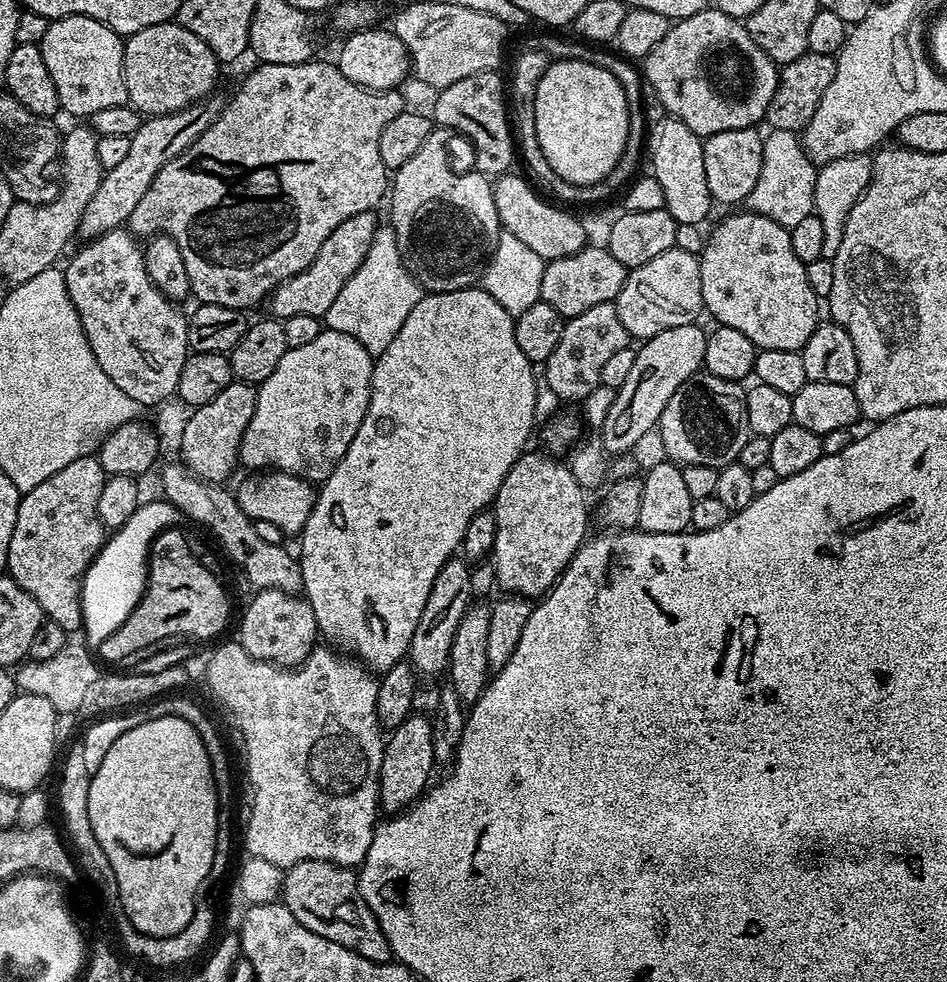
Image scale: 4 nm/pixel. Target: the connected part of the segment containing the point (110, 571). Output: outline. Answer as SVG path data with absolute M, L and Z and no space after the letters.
M157 498L149 502L141 503L140 508L130 517L126 526L115 529L105 539L103 548L92 561L88 571L84 574L84 623L82 636L99 646L126 622L126 618L138 606L140 599L144 597L146 577L148 575L148 551L152 549L152 543L156 536L168 528L175 528L182 520L182 513L163 498Z

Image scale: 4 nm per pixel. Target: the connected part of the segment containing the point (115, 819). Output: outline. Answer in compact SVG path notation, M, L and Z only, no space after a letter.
M153 722L122 737L120 744L115 744L112 752L108 751L108 760L104 760L104 768L100 768L100 776L96 776L96 784L92 784L92 824L96 824L96 836L102 851L112 856L112 865L107 870L115 870L116 876L120 876L120 892L124 892L124 904L128 904L132 920L136 920L144 932L176 932L176 928L188 920L188 912L192 912L192 892L196 892L200 876L208 872L208 860L212 860L212 836L216 836L216 796L212 796L212 772L208 772L208 756L204 756L204 748L200 748L196 732L174 730L171 726Z

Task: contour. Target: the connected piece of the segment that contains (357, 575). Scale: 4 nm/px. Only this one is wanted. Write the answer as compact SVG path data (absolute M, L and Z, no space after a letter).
M480 286L421 295L418 306L414 306L414 310L410 310L410 315L406 317L406 322L402 322L402 330L394 334L394 342L390 342L390 346L386 346L386 350L382 350L382 354L375 357L372 365L372 397L366 410L366 418L362 418L362 426L358 426L358 434L354 434L350 450L346 450L338 466L334 466L334 470L319 485L310 518L298 536L298 559L304 583L302 592L314 610L319 635L323 639L325 636L329 645L351 654L373 673L388 672L390 666L401 663L408 656L414 630L418 630L418 618L422 618L422 610L426 610L426 598L430 598L430 590L434 586L434 578L438 578L438 570L442 570L442 566L446 566L446 562L457 555L464 542L466 526L470 526L470 518L491 505L498 494L498 486L502 486L506 474L510 474L518 458L529 447L528 439L532 436L532 427L537 427L538 424L537 373L532 372L532 368L533 361L528 360L518 347L515 319L509 312L502 310L502 306L494 302L494 298L490 298L490 294Z

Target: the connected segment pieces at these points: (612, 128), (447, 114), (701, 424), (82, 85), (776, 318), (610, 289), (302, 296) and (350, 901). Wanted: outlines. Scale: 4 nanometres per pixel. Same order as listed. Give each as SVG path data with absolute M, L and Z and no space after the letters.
M553 60L552 65L542 74L534 98L534 126L538 134L538 146L550 162L550 170L558 178L566 178L574 186L590 186L602 182L610 170L622 158L628 145L628 99L614 74L602 70L585 60Z
M493 70L482 74L470 74L470 78L462 78L454 82L454 86L446 86L435 93L436 101L430 104L430 116L439 127L447 128L453 133L461 132L472 143L476 151L475 171L484 176L495 178L503 176L513 167L512 159L517 159L518 148L514 143L514 128L510 123L510 108L506 103L506 84L500 81L499 71Z
M706 370L695 372L678 390L674 390L674 398L666 402L666 410L662 410L658 433L660 440L664 443L667 459L681 465L687 466L710 466L711 468L722 469L727 464L735 464L742 454L742 446L746 446L748 437L748 419L746 418L746 391L743 383L718 378Z
M65 16L62 20L53 20L49 23L39 45L42 58L50 70L50 78L54 78L54 90L58 90L58 102L65 113L68 111L72 116L91 118L94 114L98 114L98 110L128 104L126 82L122 74L124 40L114 30L110 30L110 26L89 16Z
M733 212L736 213L726 217L713 230L712 236L710 232L704 251L699 254L702 298L707 315L709 312L716 319L717 325L742 330L742 334L746 334L746 338L750 338L750 342L754 342L757 349L799 352L806 346L806 338L814 334L822 304L814 290L810 290L806 265L798 258L798 254L794 254L794 246L790 246L790 231L757 212Z
M586 246L578 254L545 263L540 298L543 303L554 306L554 310L558 310L562 317L571 318L593 306L613 303L626 282L629 269L624 268L622 262L608 252L607 247L592 247Z
M370 211L354 214L354 218L346 218L346 222L342 222L342 226L338 226L338 230L334 230L334 234L326 238L326 242L322 242L322 250L318 250L314 262L310 262L306 270L294 274L294 278L284 280L272 291L266 301L266 308L272 311L269 313L281 322L294 318L294 314L310 314L323 318L338 298L342 286L346 286L346 282L354 278L354 270L358 270L366 254L370 254L370 246L378 227L376 215L375 211Z
M321 860L298 862L284 872L282 903L306 930L314 930L314 934L322 934L322 938L330 938L330 942L338 942L376 964L387 964L393 959L386 934L360 893L353 869Z

